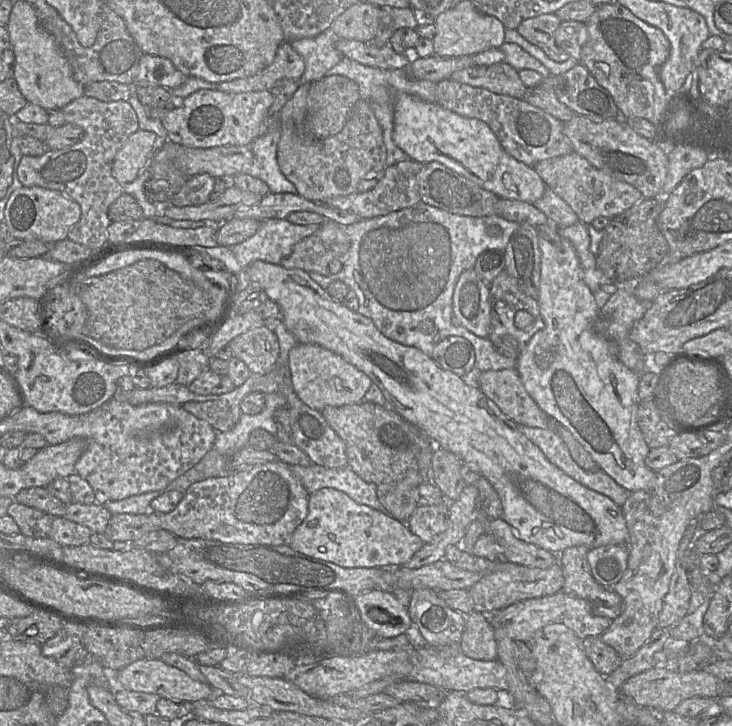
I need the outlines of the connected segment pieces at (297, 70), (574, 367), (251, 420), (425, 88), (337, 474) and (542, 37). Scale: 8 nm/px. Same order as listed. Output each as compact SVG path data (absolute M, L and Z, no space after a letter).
M284 41L277 50L274 61L255 75L217 84L216 90L227 93L271 90L281 79L299 80L305 69L303 58L292 45Z
M549 220L547 224L540 225L536 227L536 229L538 233L538 245L541 251L541 276L537 302L541 317L545 323L545 327L535 333L535 335L530 339L526 347L520 352L517 358L517 372L520 376L520 379L527 393L533 398L538 406L556 424L561 424L566 427L591 454L592 458L600 466L600 468L610 477L612 477L619 485L631 492L648 489L649 487L653 486L655 481L655 472L645 463L645 459L651 448L646 443L637 423L637 407L640 402L638 397L638 384L640 376L635 374L617 358L615 345L612 346L611 342L606 338L606 336L600 336L593 331L593 323L599 316L599 308L595 302L593 292L583 281L580 261L572 243L559 235L559 228L553 221Z
M280 393L264 394L264 398L265 406L260 413L256 415L246 415L242 413L238 422L231 430L226 432L216 432L215 442L211 450L201 459L201 461L196 466L171 482L165 491L177 490L185 493L188 487L195 482L199 482L211 477L221 477L227 475L229 458L237 451L241 450L243 447L249 445L249 435L255 429L264 429L276 437L277 427L273 419L273 414L276 409L280 407L286 407L287 401L286 398Z
M342 58L335 66L329 69L325 76L341 75L354 81L359 89L360 99L366 101L372 108L383 133L383 142L386 148L386 166L406 161L409 156L397 147L393 141L394 128L394 93L402 92L416 96L426 102L437 102L436 83L429 80L418 80L411 76L406 68L378 69L360 64L349 58Z
M317 464L290 467L309 495L322 488L333 488L344 492L358 504L366 505L389 515L377 498L376 485L364 481L349 467L329 469Z
M555 13L542 14L523 20L516 28L528 42L543 50L555 62L564 62L570 56L555 43L555 32L561 24Z

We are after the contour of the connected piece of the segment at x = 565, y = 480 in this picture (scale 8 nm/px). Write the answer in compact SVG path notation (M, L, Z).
M256 260L244 269L243 282L258 284L268 298L278 304L282 322L297 343L319 345L340 355L369 376L382 390L387 405L414 425L435 446L452 452L464 464L474 466L500 496L502 518L514 528L519 538L555 554L572 546L586 546L590 549L628 545L629 530L621 507L608 496L577 482L550 462L541 449L518 429L518 425L477 386L472 386L464 378L443 369L418 348L405 346L385 337L370 318L350 310L343 302L334 300L304 270L285 269L280 264Z

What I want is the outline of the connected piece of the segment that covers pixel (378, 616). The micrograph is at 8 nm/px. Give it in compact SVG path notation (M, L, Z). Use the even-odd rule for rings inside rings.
M374 589L353 598L364 626L382 638L406 633L412 624L408 608L391 591Z

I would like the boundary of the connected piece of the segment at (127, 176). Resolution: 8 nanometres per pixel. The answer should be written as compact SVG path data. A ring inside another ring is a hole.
M138 129L117 152L112 163L111 174L121 184L134 181L139 172L148 167L155 151L157 135Z

